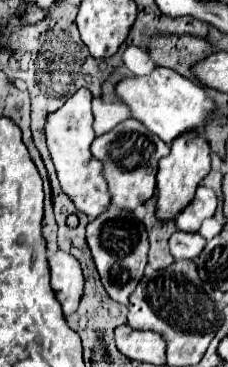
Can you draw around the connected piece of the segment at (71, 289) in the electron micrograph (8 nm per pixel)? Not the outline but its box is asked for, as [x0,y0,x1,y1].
[50,251,84,315]

